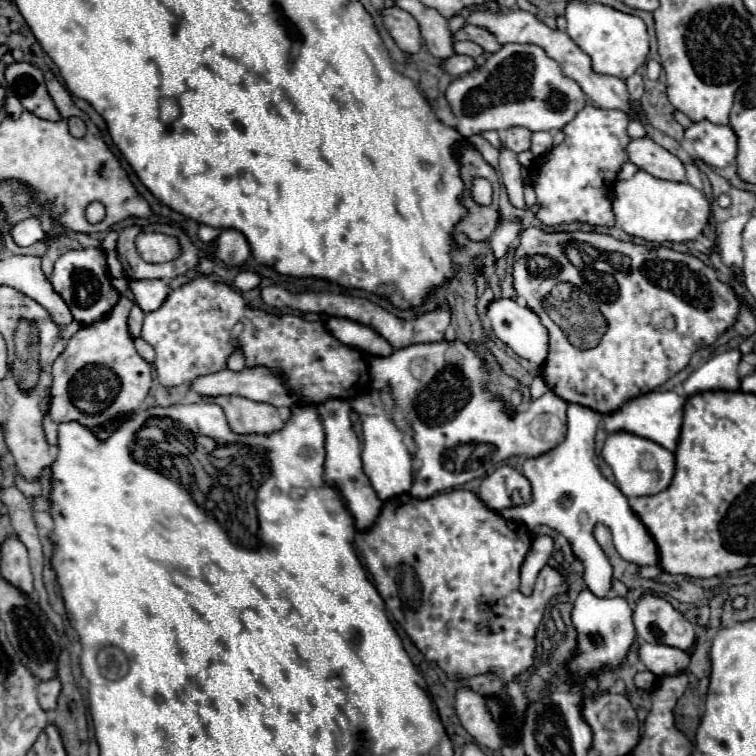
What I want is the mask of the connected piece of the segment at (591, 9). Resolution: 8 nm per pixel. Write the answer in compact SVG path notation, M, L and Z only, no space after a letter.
M570 1L566 7L566 33L570 39L592 59L592 71L598 75L614 75L618 79L628 79L638 67L646 63L648 55L648 31L640 17L620 13L612 7L600 3Z

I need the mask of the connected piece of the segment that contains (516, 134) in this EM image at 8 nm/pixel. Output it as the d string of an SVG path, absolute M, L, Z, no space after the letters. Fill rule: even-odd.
M510 127L510 129L502 131L502 135L504 135L506 147L510 151L514 151L514 153L530 149L530 137L532 137L530 129L526 129L526 127Z

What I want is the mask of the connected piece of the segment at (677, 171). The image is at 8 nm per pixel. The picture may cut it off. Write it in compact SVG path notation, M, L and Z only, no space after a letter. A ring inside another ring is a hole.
M650 137L632 139L626 145L628 159L640 167L642 171L668 181L686 181L684 179L684 165L678 157L668 153L664 147L656 145Z

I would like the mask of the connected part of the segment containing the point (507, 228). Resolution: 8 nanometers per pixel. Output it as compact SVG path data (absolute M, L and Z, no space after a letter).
M512 221L506 225L500 225L492 235L490 235L490 245L494 249L496 259L500 259L502 255L506 255L506 251L514 245L514 241L518 239L518 233L522 229L520 221Z

